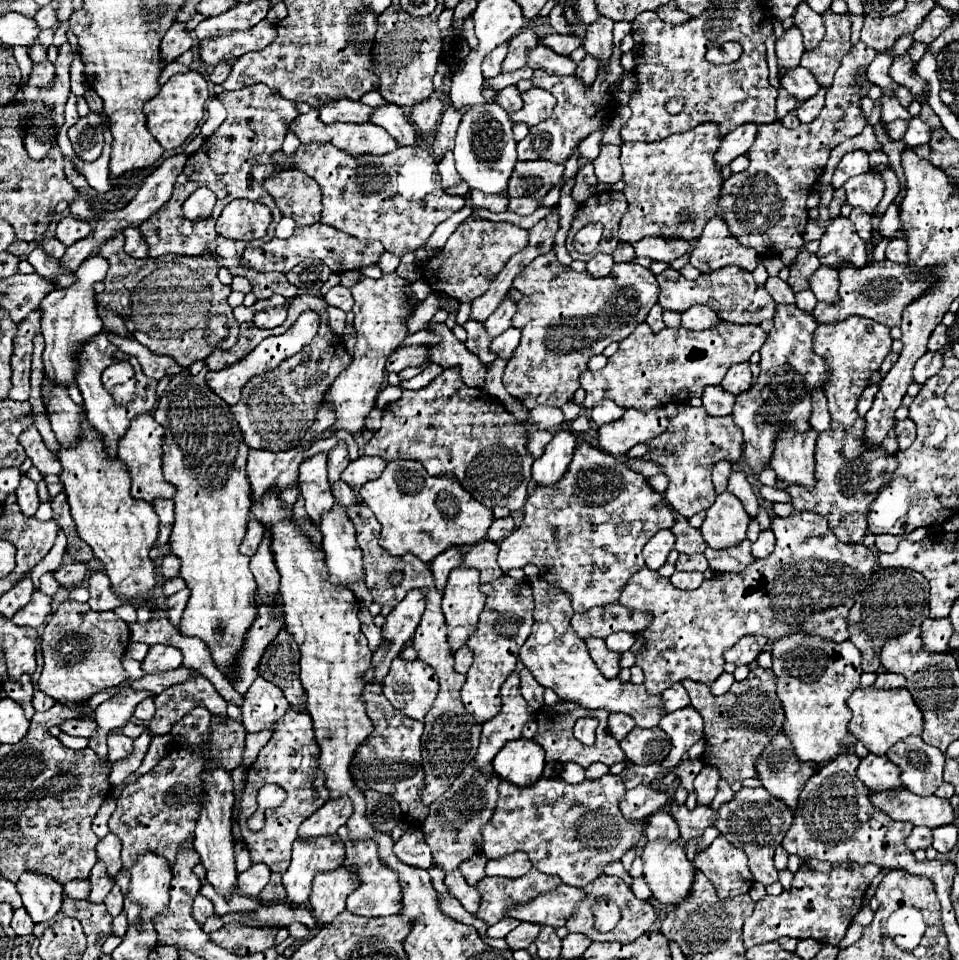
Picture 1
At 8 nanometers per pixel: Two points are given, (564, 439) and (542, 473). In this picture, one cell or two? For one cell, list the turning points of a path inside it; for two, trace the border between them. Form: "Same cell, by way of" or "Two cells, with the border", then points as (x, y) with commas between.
Same cell, by way of (552, 456)

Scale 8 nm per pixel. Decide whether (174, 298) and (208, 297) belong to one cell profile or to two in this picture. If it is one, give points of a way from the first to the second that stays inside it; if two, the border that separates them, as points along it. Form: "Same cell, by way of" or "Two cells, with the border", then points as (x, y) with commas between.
Same cell, by way of (191, 299)

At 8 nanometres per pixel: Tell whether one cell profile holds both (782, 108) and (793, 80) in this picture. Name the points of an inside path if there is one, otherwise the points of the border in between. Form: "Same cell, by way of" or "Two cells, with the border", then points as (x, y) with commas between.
Two cells, with the border (781, 85), (783, 88), (787, 89), (787, 92), (789, 92), (789, 94), (794, 94), (800, 103)

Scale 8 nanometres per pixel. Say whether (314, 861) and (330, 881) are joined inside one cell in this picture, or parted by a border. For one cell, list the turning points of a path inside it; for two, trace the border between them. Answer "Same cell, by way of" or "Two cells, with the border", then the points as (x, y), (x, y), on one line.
Two cells, with the border (309, 906), (309, 896), (312, 892), (313, 880), (317, 877), (317, 874), (336, 870), (337, 868), (339, 868), (339, 866), (343, 865)

